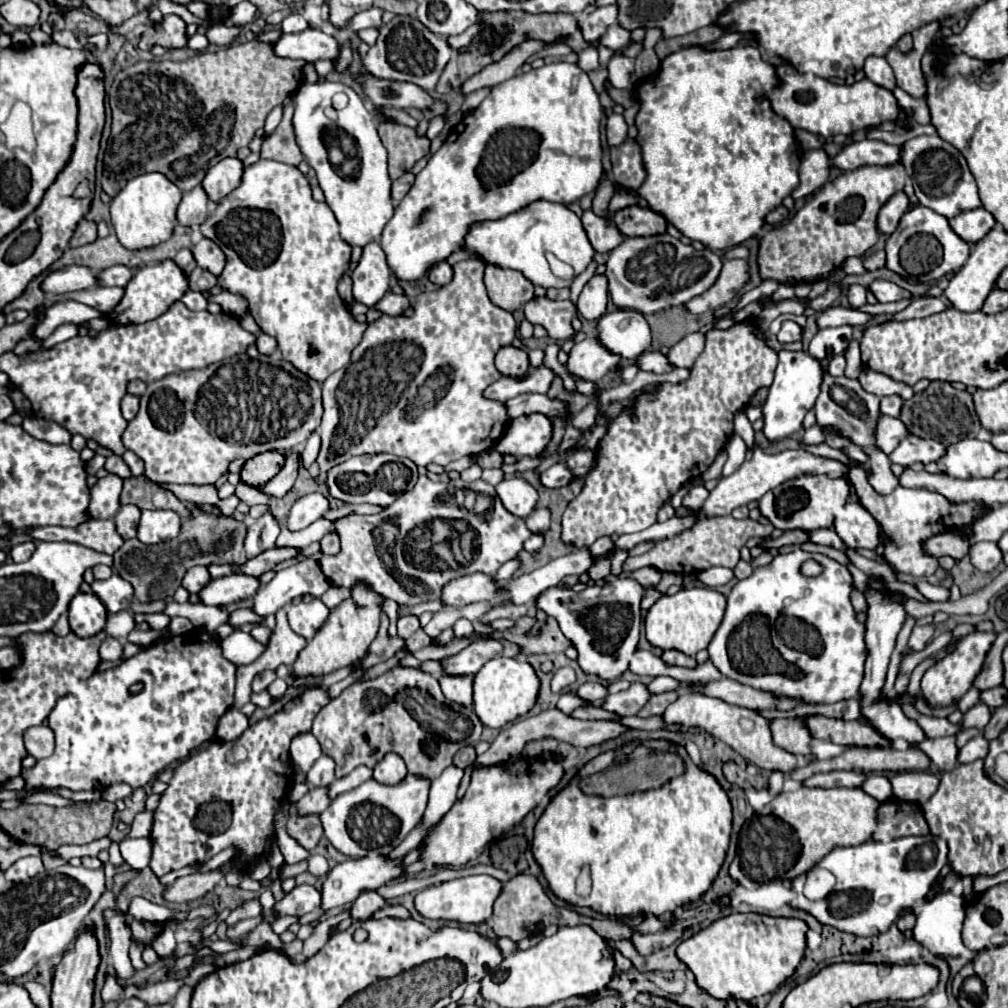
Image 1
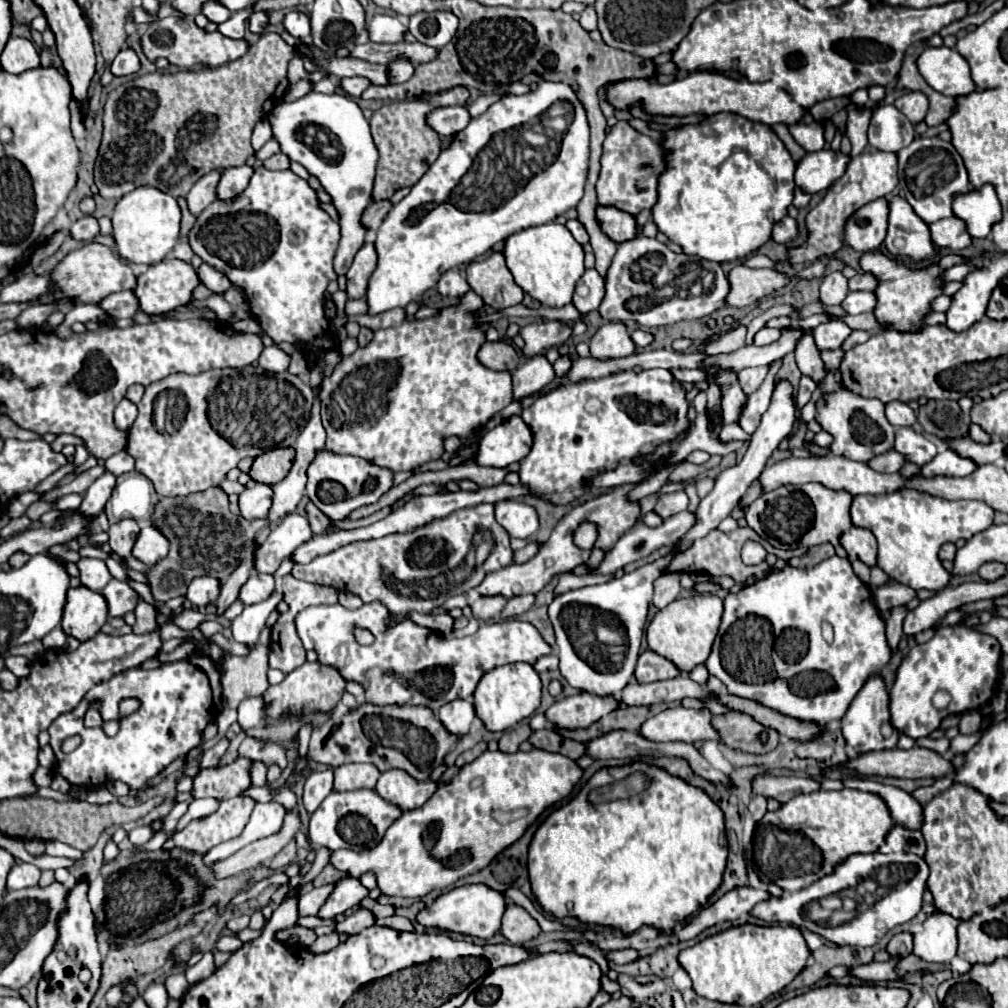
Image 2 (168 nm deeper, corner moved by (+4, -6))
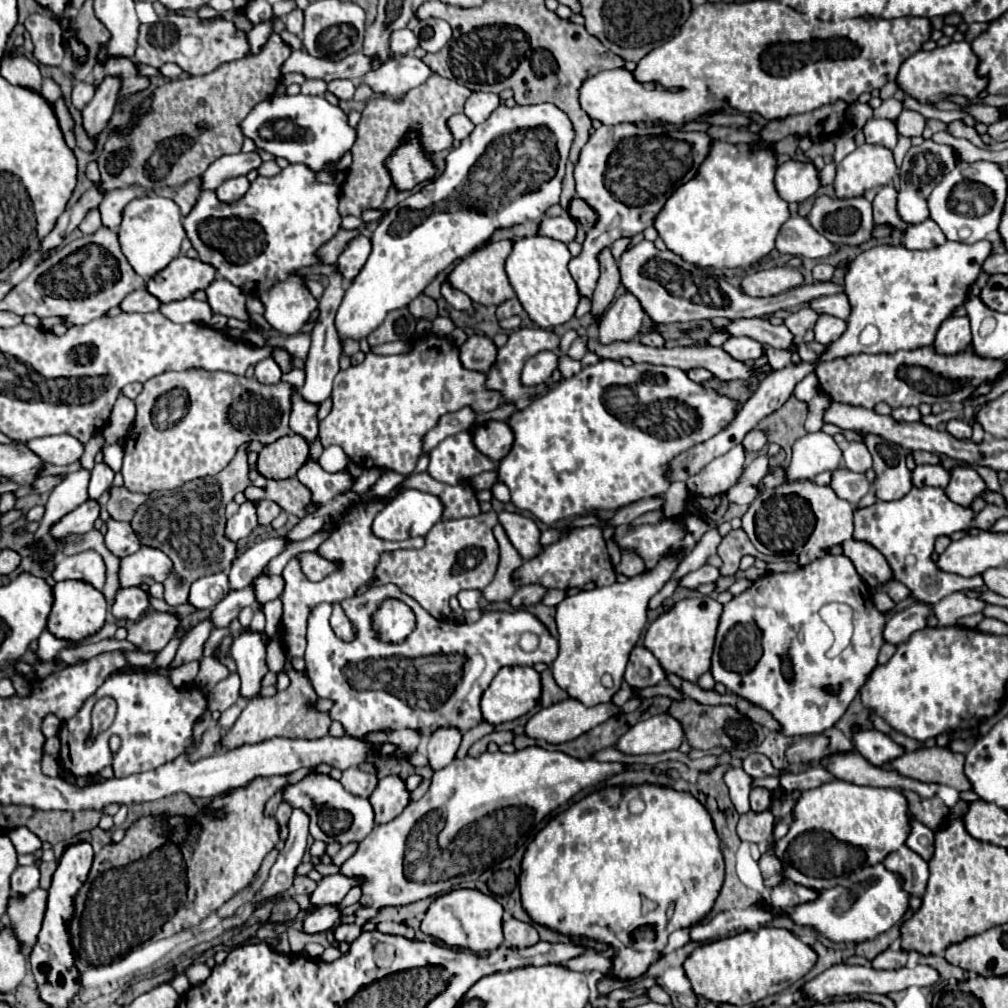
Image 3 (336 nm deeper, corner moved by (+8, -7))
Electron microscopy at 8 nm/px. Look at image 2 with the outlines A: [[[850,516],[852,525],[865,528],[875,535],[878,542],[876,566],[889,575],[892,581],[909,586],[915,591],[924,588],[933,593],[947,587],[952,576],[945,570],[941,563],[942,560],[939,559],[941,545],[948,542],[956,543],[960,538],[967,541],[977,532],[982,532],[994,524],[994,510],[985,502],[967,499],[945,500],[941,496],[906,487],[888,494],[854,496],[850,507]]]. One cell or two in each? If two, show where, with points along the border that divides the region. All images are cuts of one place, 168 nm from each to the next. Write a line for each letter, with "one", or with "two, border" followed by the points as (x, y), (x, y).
A: one

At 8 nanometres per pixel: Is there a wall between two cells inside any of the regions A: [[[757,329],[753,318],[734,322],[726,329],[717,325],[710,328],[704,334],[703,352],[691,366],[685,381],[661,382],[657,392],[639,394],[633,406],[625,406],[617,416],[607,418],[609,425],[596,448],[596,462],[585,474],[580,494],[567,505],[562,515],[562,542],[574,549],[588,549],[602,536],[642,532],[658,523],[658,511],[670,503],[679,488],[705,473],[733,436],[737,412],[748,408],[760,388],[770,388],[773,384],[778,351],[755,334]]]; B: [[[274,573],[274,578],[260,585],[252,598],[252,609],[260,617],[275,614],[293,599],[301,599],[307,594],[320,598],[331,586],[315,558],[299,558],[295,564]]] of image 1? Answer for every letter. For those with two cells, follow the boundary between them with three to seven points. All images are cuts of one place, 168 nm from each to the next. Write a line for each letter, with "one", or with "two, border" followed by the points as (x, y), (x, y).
A: one
B: one

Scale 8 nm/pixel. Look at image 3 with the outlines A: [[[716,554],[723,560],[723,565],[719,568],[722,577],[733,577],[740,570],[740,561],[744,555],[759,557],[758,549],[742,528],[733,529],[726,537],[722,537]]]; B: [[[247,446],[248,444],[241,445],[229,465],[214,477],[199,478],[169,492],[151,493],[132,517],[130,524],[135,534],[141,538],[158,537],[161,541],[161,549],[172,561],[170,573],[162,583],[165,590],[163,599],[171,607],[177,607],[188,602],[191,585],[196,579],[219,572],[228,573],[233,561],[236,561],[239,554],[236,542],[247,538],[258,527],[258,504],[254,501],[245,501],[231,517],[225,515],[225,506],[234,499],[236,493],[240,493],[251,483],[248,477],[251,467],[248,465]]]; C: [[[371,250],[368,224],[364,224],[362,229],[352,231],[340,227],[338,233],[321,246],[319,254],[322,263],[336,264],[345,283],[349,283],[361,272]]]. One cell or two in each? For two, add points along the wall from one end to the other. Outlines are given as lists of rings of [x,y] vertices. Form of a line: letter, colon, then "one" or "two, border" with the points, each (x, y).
A: one
B: two, border (228, 517), (224, 531), (236, 541)
C: two, border (368, 235), (363, 233), (355, 236), (336, 258), (336, 263)

